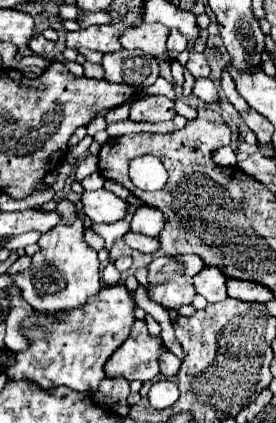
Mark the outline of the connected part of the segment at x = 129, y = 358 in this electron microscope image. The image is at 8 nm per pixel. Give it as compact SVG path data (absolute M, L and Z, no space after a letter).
M138 320L132 328L128 340L114 350L108 358L104 370L106 376L124 376L126 380L154 380L158 376L158 356L160 356L162 338L150 336L146 322Z

